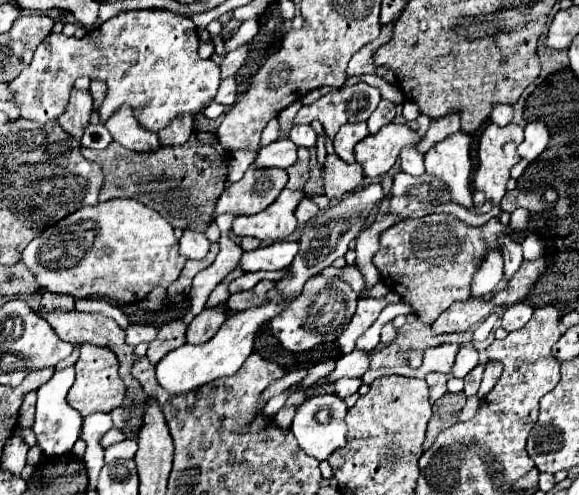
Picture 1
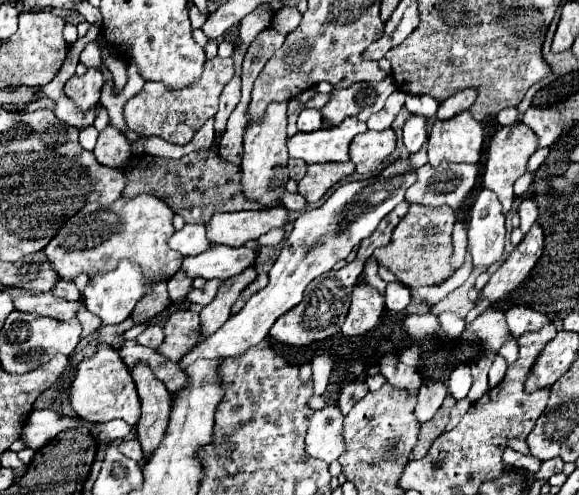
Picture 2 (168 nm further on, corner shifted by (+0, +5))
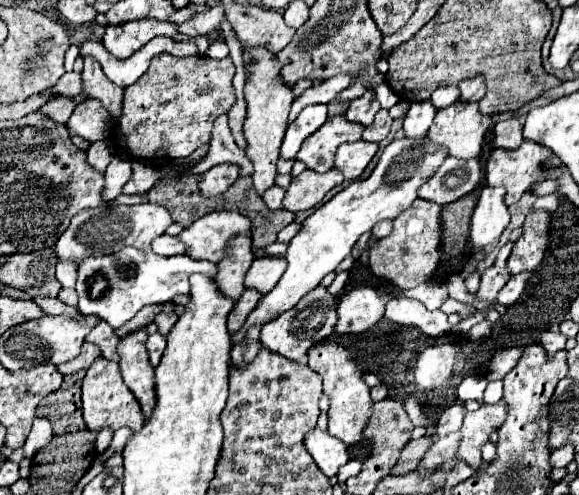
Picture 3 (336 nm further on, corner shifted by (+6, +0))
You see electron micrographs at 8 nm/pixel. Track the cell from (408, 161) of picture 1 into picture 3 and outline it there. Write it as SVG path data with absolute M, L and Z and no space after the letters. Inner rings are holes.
M424 100L424 102L414 102L410 106L410 110L406 112L404 116L404 136L406 138L422 138L426 136L428 128L432 126L434 122L434 116L436 116L436 108Z

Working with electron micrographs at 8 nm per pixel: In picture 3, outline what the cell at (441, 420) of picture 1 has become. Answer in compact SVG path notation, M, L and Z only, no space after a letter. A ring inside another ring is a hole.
M426 434L422 438L416 438L416 440L410 440L410 444L406 444L406 448L402 450L398 464L390 470L390 474L400 476L400 474L406 474L406 472L414 470L420 464L420 460L424 458L426 450L432 446L432 442L434 442L434 438L430 434Z

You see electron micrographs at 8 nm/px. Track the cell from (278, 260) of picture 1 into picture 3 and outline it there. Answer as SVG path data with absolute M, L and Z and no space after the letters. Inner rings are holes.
M124 248L116 254L108 254L102 258L86 258L78 266L78 282L76 282L76 292L80 296L78 310L84 316L92 314L106 320L116 330L124 322L132 320L136 312L148 304L164 304L174 300L174 296L178 294L190 294L188 278L196 272L216 278L218 264L208 260L194 260L186 254L170 258L158 256L154 252L140 254L136 248ZM96 276L102 276L106 280L106 286L98 294L92 294Z

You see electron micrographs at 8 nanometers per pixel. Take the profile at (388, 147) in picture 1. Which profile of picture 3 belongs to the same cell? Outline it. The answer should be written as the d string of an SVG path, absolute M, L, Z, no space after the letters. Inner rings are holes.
M358 140L354 144L342 144L338 148L334 166L338 166L338 170L344 174L344 178L348 182L352 182L352 180L360 178L360 174L370 164L370 160L374 158L376 152L378 152L378 144L376 142Z

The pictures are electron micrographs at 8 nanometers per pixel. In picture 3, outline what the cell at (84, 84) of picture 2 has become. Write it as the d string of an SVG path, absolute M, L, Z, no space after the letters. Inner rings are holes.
M84 58L84 70L82 70L82 94L86 98L94 98L100 100L102 106L110 112L110 116L114 120L120 118L122 112L122 94L124 90L120 86L116 86L114 82L110 82L100 64L92 58Z

